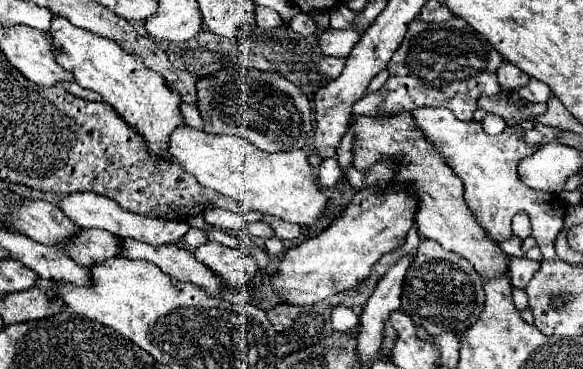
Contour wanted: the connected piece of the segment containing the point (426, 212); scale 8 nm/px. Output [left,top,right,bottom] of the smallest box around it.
[349,111,507,277]

